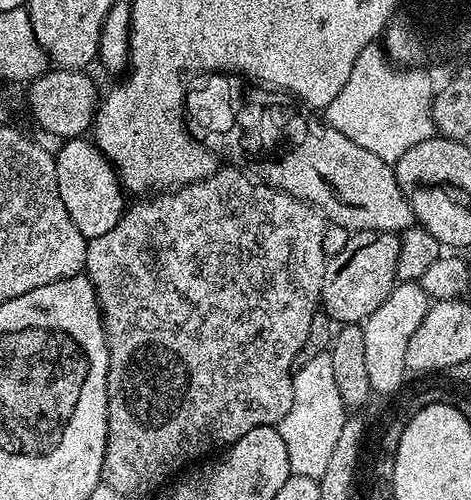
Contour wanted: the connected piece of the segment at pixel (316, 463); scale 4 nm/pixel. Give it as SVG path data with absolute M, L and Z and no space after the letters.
M330 353L315 354L302 366L303 363L293 374L293 404L277 423L277 429L281 440L285 440L285 452L289 452L292 474L318 479L328 467L333 448L340 439L343 422L349 417L349 410L343 405L341 392L337 392Z

